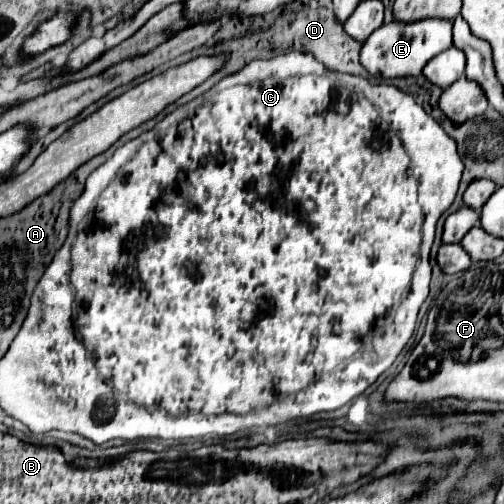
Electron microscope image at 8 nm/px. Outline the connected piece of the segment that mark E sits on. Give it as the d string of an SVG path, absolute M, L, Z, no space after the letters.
M425 18L417 22L389 22L377 28L363 44L361 50L361 64L369 70L369 74L381 74L383 78L397 78L397 76L419 76L425 64L453 46L453 22L441 18Z

